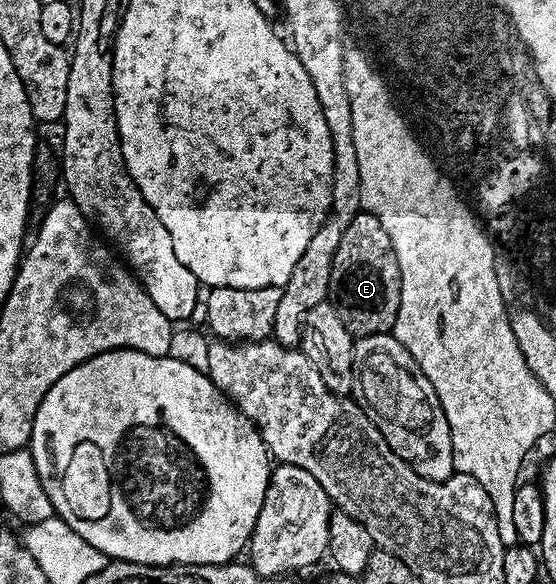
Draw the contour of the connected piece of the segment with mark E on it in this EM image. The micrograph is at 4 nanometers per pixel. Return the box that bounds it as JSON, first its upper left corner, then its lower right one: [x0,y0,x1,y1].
[332,210,402,337]

